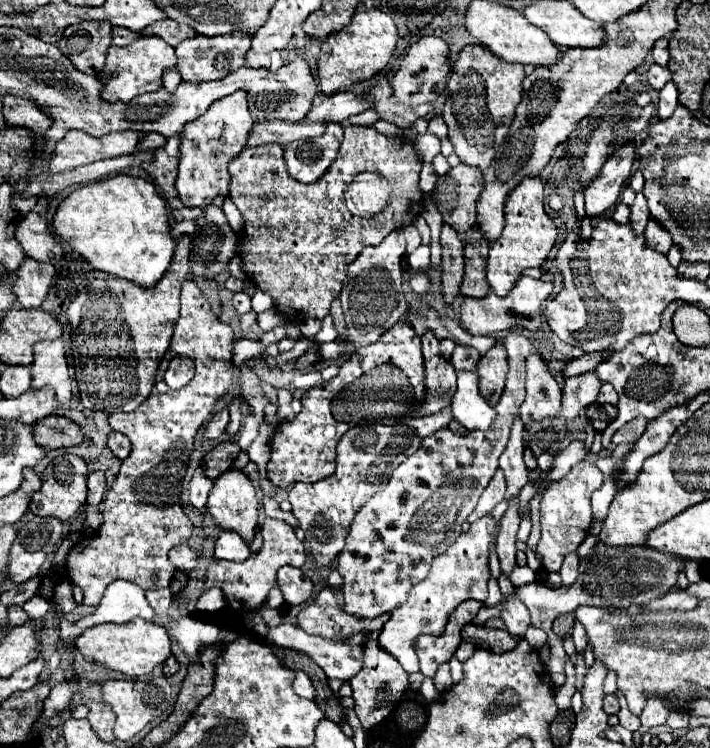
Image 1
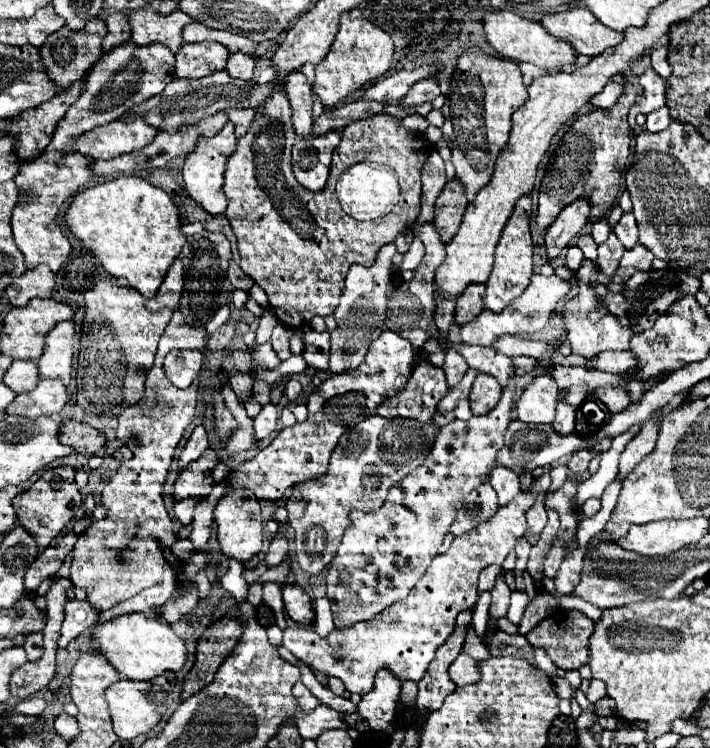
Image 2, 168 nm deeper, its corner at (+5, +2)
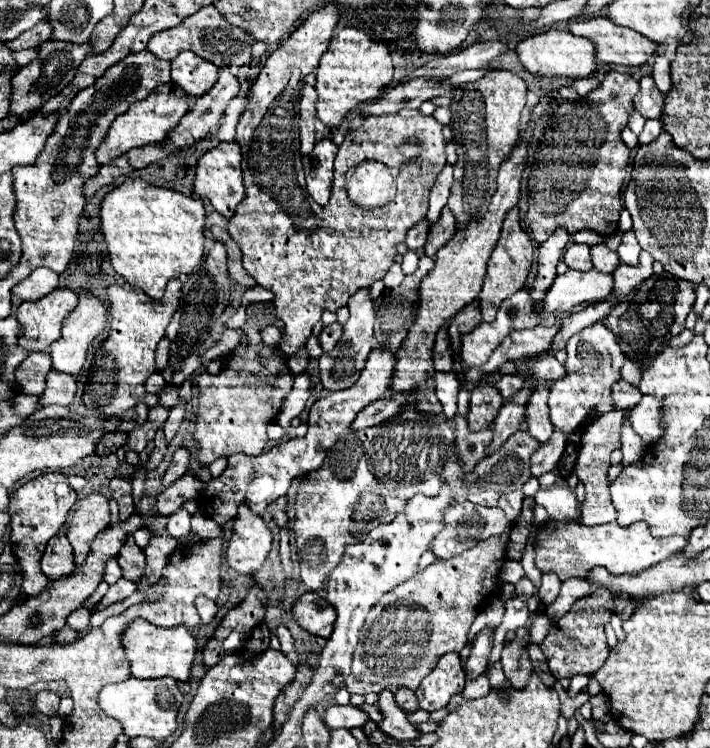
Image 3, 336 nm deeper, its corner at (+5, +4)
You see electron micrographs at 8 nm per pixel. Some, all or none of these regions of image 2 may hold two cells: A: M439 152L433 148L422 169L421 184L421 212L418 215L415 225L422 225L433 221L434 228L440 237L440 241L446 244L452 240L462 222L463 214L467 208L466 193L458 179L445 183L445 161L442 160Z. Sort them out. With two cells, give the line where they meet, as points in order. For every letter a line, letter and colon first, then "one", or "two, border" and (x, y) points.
A: two, border (445, 183), (435, 198), (433, 220)

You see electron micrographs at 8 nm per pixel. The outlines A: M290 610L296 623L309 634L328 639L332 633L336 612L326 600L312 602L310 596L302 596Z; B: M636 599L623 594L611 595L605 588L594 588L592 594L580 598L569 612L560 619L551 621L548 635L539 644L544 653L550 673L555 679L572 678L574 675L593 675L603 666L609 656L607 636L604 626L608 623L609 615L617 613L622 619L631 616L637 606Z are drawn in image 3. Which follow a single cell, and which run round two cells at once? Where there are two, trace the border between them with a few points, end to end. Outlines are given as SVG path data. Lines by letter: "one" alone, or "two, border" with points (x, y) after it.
A: one
B: one

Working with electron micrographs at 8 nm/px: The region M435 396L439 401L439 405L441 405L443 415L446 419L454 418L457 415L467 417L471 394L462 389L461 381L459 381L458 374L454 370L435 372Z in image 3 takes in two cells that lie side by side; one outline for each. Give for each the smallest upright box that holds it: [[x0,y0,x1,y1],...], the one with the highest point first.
[[435,370,461,419],[457,389,470,417]]

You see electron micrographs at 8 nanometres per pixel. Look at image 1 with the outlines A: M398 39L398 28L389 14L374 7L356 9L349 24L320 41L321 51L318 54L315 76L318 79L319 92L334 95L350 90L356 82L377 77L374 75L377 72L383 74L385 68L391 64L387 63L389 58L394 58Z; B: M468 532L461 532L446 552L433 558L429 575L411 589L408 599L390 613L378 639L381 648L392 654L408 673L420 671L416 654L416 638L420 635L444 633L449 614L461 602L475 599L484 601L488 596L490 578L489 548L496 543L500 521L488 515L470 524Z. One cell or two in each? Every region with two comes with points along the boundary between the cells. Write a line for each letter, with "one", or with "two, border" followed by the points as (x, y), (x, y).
A: one
B: one

